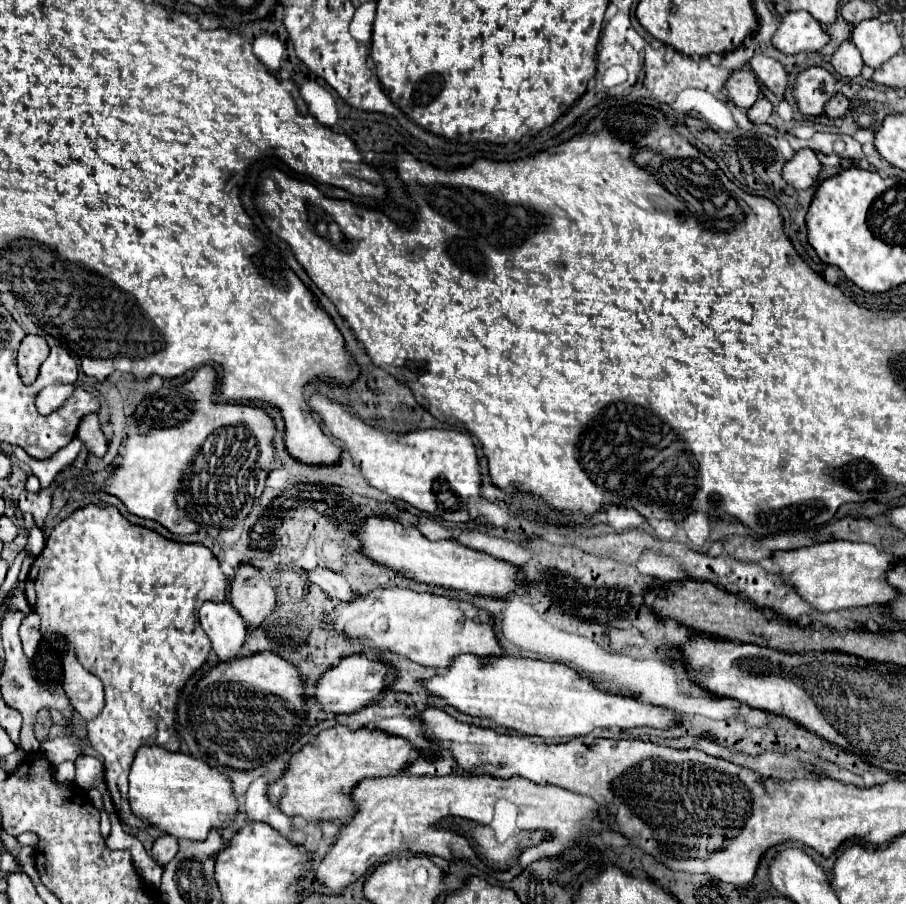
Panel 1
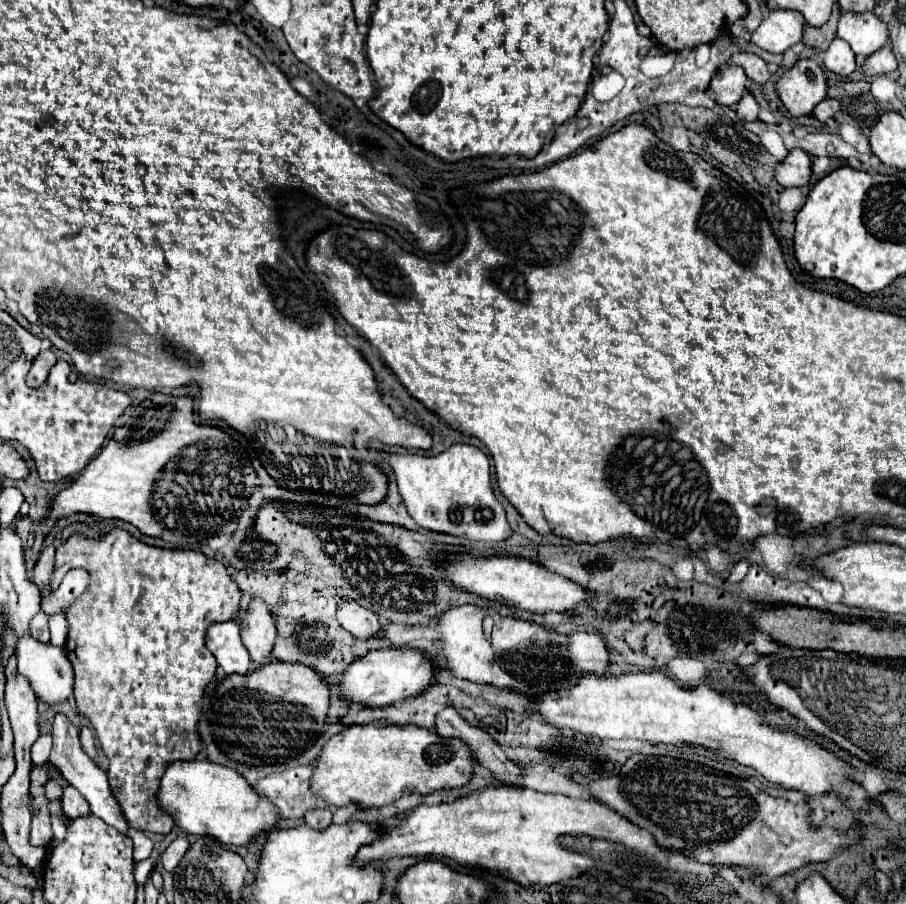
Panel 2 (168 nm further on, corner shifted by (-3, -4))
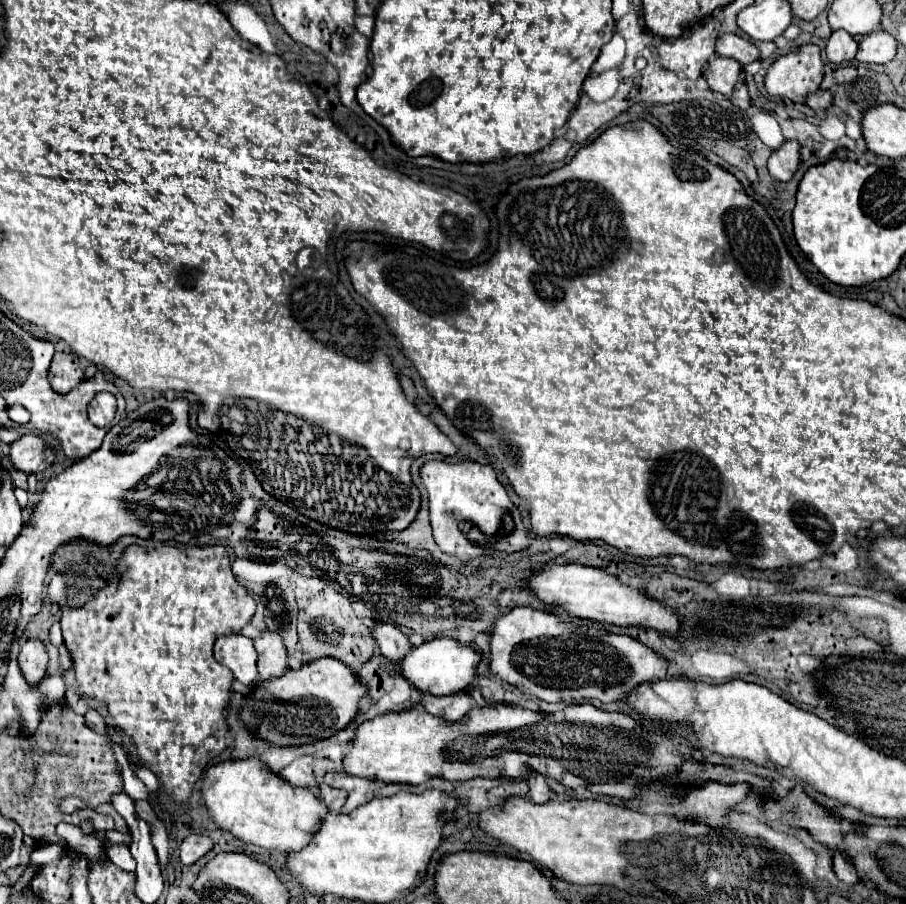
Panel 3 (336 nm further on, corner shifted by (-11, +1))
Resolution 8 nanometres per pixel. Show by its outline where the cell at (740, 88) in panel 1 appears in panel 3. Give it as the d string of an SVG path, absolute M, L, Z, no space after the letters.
M715 57L709 61L707 69L703 71L703 77L709 83L709 89L721 95L731 95L735 89L735 83L741 75L741 63L729 57Z

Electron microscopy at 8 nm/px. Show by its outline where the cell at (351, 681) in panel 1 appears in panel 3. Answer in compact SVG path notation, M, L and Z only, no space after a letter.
M437 637L433 641L421 643L419 647L411 647L409 653L397 665L397 673L423 693L451 695L451 693L469 689L475 677L475 667L479 663L479 657L481 653L473 645L459 643L451 637Z

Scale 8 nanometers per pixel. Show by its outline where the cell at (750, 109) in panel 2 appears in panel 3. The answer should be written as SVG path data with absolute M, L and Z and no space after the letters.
M741 77L741 81L735 85L735 93L731 95L731 103L735 107L739 107L741 111L747 111L751 107L751 97L749 97L749 89L745 85L745 79Z

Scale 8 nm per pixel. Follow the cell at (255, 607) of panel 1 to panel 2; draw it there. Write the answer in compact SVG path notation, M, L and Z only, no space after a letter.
M259 598L253 600L249 604L245 620L241 622L241 640L257 666L267 664L271 650L275 646L275 638L277 638L275 618L269 614L263 600Z

